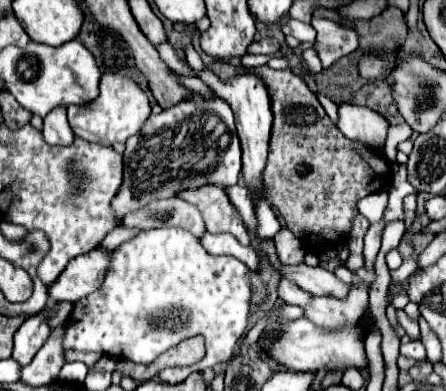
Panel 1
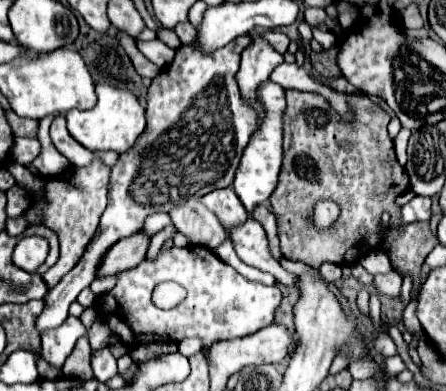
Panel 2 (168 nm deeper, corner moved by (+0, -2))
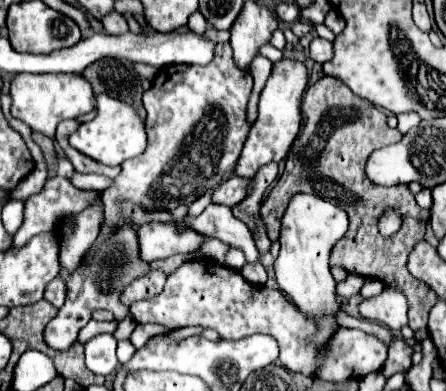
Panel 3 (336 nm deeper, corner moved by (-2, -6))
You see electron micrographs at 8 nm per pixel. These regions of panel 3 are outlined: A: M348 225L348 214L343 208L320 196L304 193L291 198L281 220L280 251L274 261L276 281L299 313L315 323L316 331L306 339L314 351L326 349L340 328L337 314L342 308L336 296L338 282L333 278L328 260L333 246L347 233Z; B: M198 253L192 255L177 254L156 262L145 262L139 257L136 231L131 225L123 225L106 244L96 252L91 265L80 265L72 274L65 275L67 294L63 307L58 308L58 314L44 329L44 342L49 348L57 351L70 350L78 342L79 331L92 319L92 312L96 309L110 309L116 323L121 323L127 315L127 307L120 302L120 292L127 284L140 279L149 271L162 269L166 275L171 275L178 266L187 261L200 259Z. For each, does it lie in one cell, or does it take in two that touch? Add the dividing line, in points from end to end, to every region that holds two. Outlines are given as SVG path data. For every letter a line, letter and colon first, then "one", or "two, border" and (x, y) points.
A: one
B: one

